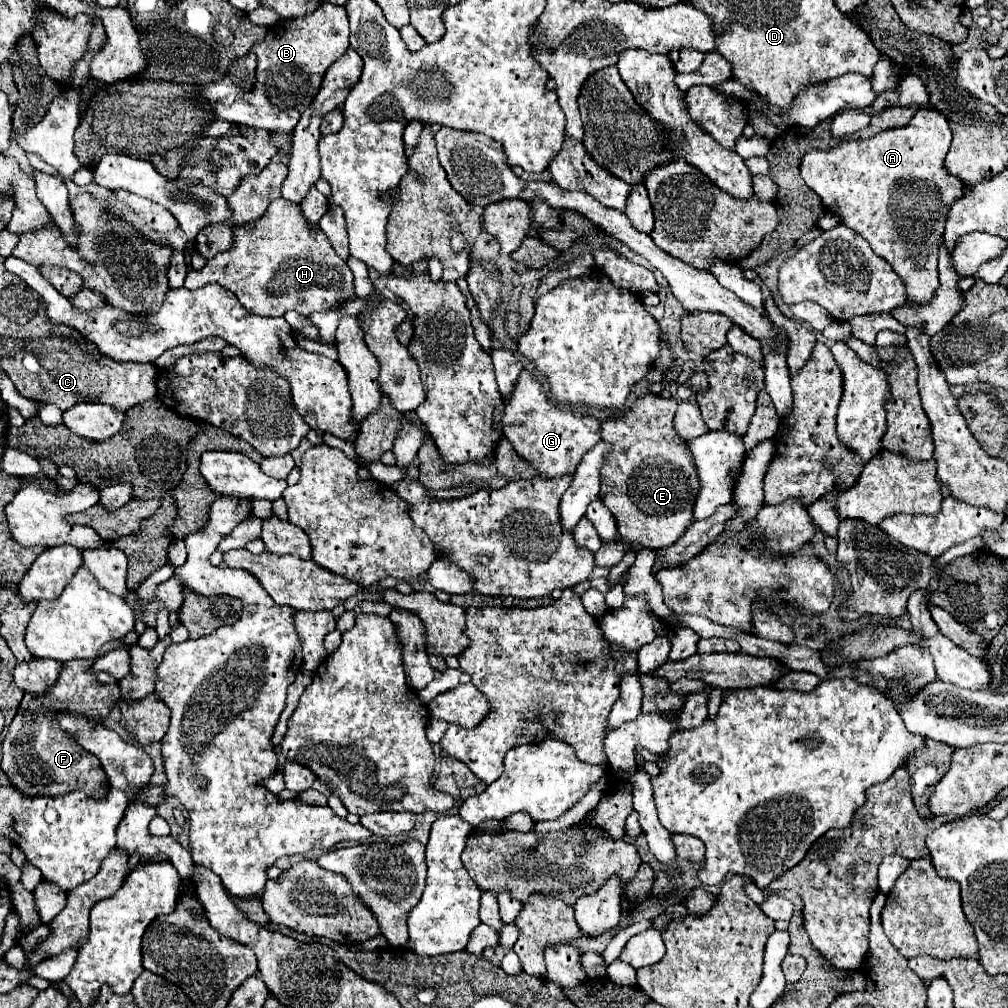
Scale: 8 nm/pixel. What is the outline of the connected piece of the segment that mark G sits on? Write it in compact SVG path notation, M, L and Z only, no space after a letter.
M524 370L518 378L518 388L514 388L514 396L506 400L502 430L514 450L532 464L538 476L546 480L574 474L574 468L578 466L582 456L600 442L600 422L590 416L576 416L570 408L550 404L544 386L534 380L528 370Z

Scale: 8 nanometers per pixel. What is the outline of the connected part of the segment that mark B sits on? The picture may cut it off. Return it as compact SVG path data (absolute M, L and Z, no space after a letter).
M322 4L304 18L280 20L276 26L268 28L266 38L252 48L252 54L258 58L258 68L256 84L250 90L238 88L222 78L214 84L206 84L204 96L212 102L216 116L222 120L268 132L292 134L298 118L320 92L326 70L344 56L348 48L346 10L336 4Z

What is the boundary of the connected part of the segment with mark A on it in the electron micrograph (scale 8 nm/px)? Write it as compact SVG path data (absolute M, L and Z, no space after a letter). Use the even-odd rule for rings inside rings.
M920 108L908 126L886 130L868 140L848 140L830 150L812 150L804 155L800 164L800 176L822 198L826 210L840 214L848 228L870 242L872 250L904 280L908 300L918 306L928 304L938 290L938 250L944 224L952 204L964 194L964 184L944 170L950 142L952 134L946 118L932 108Z

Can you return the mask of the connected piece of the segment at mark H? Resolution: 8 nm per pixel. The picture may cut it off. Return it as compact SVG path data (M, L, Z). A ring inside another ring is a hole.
M284 198L272 200L272 204L266 208L266 214L258 220L232 228L230 250L216 254L206 262L202 270L188 270L184 286L196 290L198 286L204 286L208 282L218 282L224 288L232 290L238 300L258 316L284 316L288 310L296 310L302 316L308 316L314 312L332 310L344 300L354 298L354 276L346 260L342 260L334 252L328 236L320 228L316 228L316 224L304 218L300 204L290 204L290 200Z

